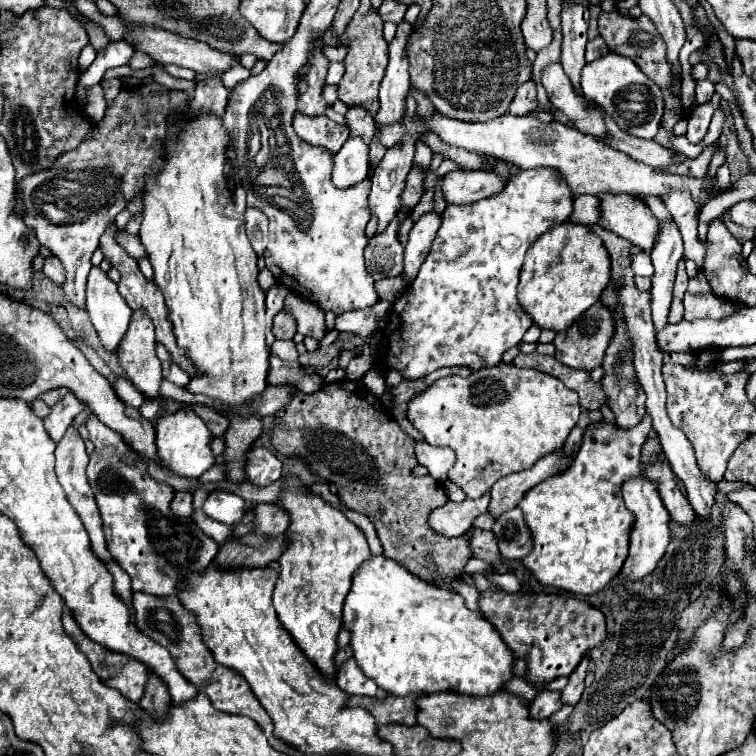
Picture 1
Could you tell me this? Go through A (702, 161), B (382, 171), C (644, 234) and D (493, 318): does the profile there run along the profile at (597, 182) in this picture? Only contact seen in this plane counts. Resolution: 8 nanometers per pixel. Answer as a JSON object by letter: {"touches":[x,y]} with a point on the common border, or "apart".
{"A":{"touches":[684,174]},"B":{"touches":[422,124]},"C":{"touches":[620,194]},"D":{"touches":[558,173]}}

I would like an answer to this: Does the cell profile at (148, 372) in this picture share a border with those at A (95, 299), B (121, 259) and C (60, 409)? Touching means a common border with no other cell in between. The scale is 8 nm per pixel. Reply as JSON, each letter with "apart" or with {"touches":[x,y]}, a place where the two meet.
{"A":{"touches":[124,332]},"B":{"touches":[150,319]},"C":"apart"}

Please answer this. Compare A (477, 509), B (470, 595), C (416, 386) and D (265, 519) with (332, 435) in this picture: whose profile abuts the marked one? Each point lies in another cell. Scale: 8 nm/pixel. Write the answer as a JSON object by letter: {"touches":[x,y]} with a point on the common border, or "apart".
{"A":{"touches":[438,531]},"B":{"touches":[455,584]},"C":{"touches":[402,428]},"D":"apart"}

